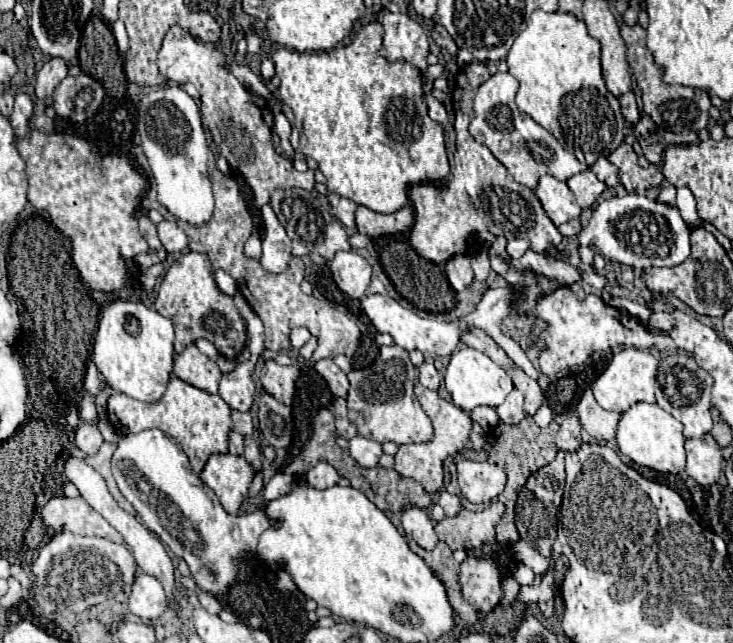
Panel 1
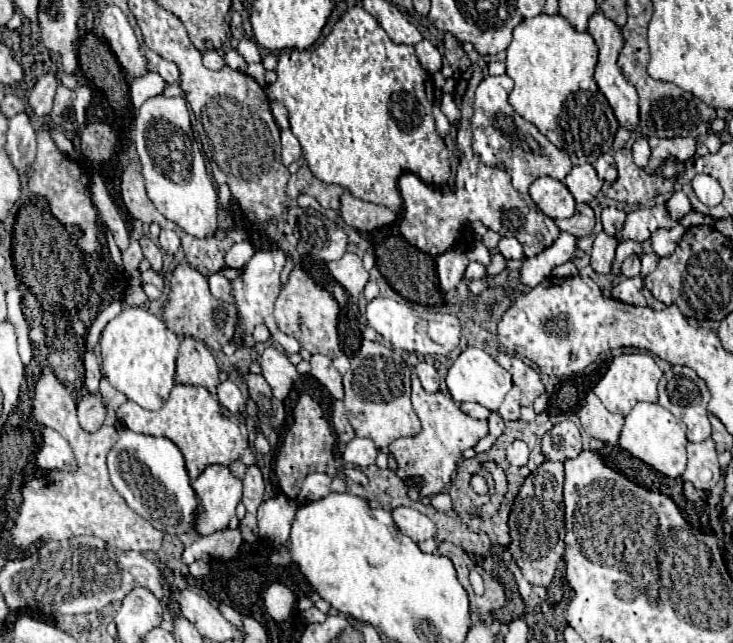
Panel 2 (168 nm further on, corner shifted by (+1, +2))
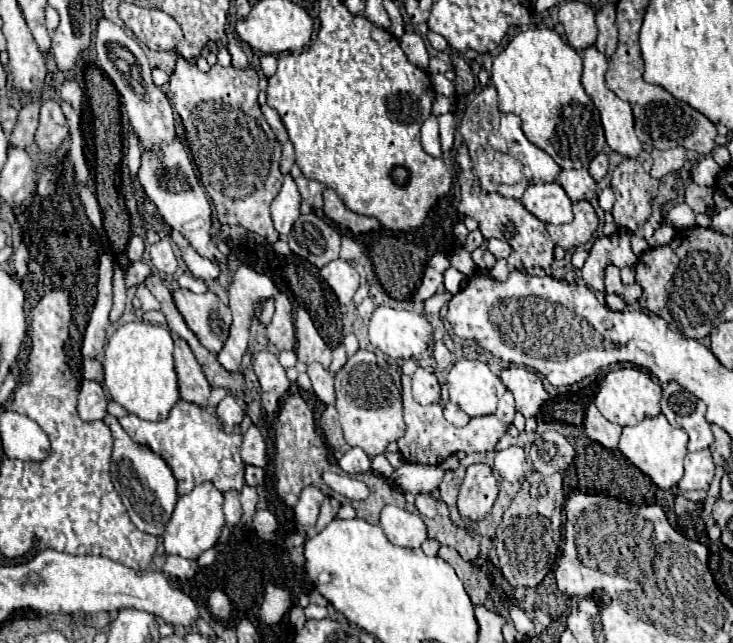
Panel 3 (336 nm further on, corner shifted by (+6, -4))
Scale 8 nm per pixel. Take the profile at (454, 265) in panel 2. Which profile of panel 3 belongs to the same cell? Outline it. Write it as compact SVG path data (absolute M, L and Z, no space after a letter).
M428 267L428 269L424 271L422 283L420 283L420 287L418 287L418 291L416 291L414 297L416 297L418 301L426 301L428 297L432 297L434 293L440 291L442 283L444 283L444 275L442 275L440 271L436 271L434 267Z

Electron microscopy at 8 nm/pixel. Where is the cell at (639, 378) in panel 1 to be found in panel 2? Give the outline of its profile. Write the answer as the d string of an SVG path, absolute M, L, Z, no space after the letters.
M641 351L641 353L623 353L613 357L613 363L609 367L609 371L603 375L603 379L595 385L593 393L601 399L601 403L611 411L611 413L619 413L619 415L627 415L635 403L639 401L651 401L657 403L657 383L661 379L663 371L659 369L659 365L655 363L655 359Z

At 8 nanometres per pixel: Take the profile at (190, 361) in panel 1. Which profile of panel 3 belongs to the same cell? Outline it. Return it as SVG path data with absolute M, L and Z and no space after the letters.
M184 339L174 341L174 365L176 365L176 375L178 375L178 387L180 387L180 397L184 401L196 403L200 407L208 407L210 399L210 383L196 361L192 349Z

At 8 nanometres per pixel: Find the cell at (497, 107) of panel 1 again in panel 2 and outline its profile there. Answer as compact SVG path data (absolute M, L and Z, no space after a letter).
M507 75L499 77L485 77L481 85L475 91L473 101L473 151L479 155L479 159L489 167L505 169L511 177L513 187L519 193L527 193L529 185L539 177L555 177L565 179L565 175L571 171L571 159L565 151L557 149L545 135L539 133L539 129L525 121L507 101L507 95L513 89L513 79Z

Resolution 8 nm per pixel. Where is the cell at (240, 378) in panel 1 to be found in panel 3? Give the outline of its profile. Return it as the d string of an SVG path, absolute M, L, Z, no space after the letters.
M226 395L218 407L216 407L216 415L220 417L220 421L224 425L240 425L244 419L244 411L242 407L236 403L236 399L232 395Z

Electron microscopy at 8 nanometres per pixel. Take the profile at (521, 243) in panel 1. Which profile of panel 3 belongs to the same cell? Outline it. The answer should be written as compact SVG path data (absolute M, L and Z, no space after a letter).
M488 239L488 251L496 259L506 259L512 253L512 247L506 241L500 241L500 239Z

